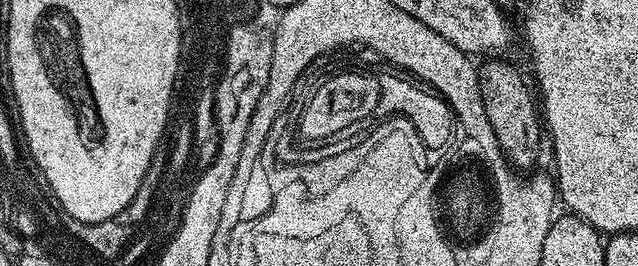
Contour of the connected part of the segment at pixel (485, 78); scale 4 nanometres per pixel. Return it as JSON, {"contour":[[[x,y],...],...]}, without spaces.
{"contour":[[[491,57],[488,58],[484,63],[487,64],[485,64],[484,67],[480,66],[478,68],[478,73],[479,73],[479,84],[481,85],[481,97],[483,98],[483,104],[485,105],[485,117],[489,117],[489,125],[491,126],[491,130],[489,132],[490,138],[491,137],[495,138],[496,145],[494,144],[494,146],[497,148],[498,154],[502,155],[503,158],[506,159],[507,162],[511,164],[512,168],[518,169],[520,172],[527,171],[530,169],[531,166],[534,165],[535,162],[538,161],[539,142],[541,142],[542,139],[544,142],[545,139],[545,127],[544,124],[541,122],[541,111],[540,108],[537,106],[536,96],[533,94],[532,88],[529,86],[529,83],[528,83],[529,88],[527,88],[527,83],[525,80],[523,80],[522,73],[519,72],[518,69],[515,68],[513,64],[506,63],[506,61],[503,60],[503,57]]]}

